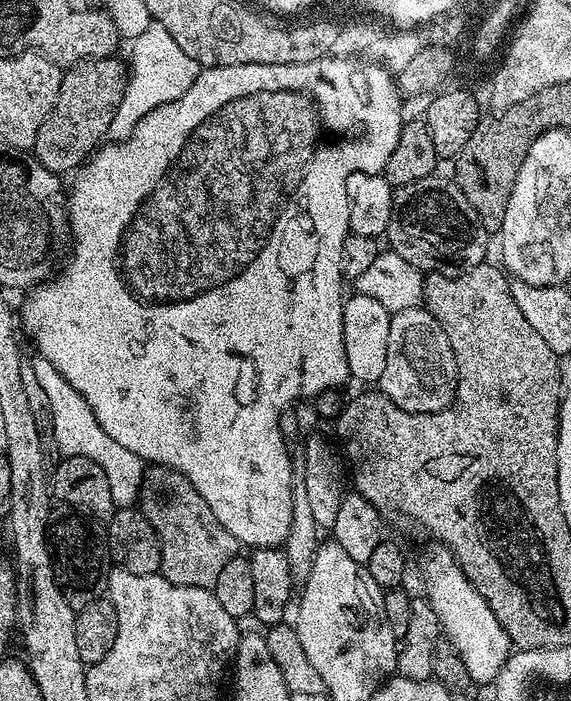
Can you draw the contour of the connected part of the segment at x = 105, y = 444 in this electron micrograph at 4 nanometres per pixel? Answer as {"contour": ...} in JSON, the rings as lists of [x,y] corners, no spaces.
{"contour":[[[37,355],[34,360],[34,367],[39,385],[42,386],[43,390],[46,390],[47,397],[50,398],[53,437],[56,440],[59,455],[61,457],[81,456],[82,458],[90,458],[90,462],[98,462],[98,466],[102,466],[102,474],[106,474],[106,482],[110,486],[110,494],[114,498],[116,507],[133,507],[140,498],[140,485],[144,482],[144,473],[146,471],[145,461],[137,458],[130,450],[126,450],[126,446],[114,442],[114,438],[110,438],[110,434],[106,434],[102,430],[102,426],[98,426],[98,418],[94,418],[94,410],[90,410],[90,406],[86,406],[82,394],[78,394],[78,390],[74,390],[70,386],[70,382],[66,382],[66,378],[62,378],[62,374],[58,374],[58,370],[54,370],[54,366],[50,366],[50,362],[46,362],[46,358]]]}

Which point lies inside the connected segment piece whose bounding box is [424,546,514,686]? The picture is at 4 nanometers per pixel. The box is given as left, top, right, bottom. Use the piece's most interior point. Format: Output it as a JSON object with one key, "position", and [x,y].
{"position":[467,622]}

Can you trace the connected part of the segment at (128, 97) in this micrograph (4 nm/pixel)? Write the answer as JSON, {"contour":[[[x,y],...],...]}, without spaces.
{"contour":[[[153,21],[142,34],[136,36],[130,48],[132,48],[132,58],[128,60],[126,90],[108,127],[108,136],[113,141],[125,140],[134,130],[134,126],[151,110],[180,98],[202,71],[200,64],[186,54],[178,42],[175,42],[170,32],[166,30],[166,26],[156,21]]]}

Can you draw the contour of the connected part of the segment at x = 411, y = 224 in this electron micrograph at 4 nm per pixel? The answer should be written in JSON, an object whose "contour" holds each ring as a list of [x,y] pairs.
{"contour":[[[441,174],[418,178],[392,194],[392,213],[386,233],[387,247],[421,272],[444,272],[456,276],[485,263],[488,256],[489,229],[478,218],[474,206],[462,194],[455,179]]]}

